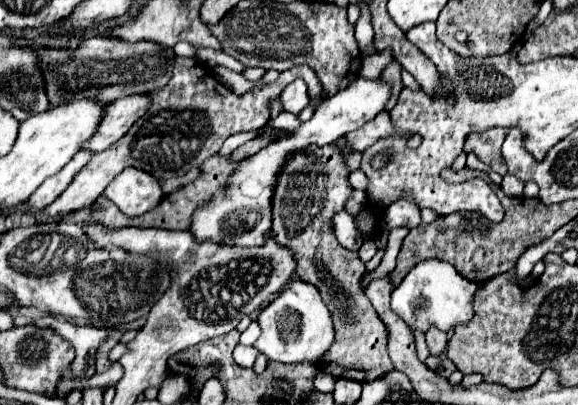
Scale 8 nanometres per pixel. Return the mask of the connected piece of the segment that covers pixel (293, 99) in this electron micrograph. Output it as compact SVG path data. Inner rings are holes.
M300 78L294 80L294 82L280 94L280 100L282 100L286 112L300 114L300 110L310 102L310 100L308 100L308 92L306 92L306 84L304 84Z

